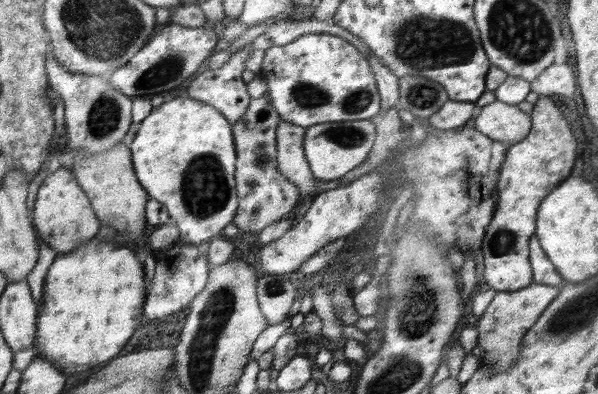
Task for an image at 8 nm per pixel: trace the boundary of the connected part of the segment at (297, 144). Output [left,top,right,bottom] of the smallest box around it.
[278,121,342,197]

